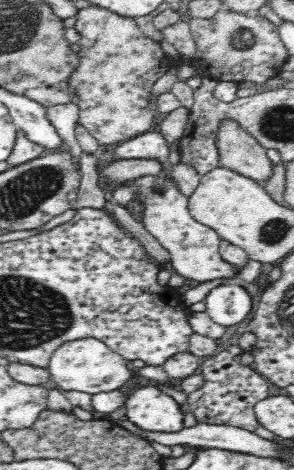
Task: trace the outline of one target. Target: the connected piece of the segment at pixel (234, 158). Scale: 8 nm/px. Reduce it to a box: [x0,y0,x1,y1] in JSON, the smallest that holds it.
[216,119,275,186]

